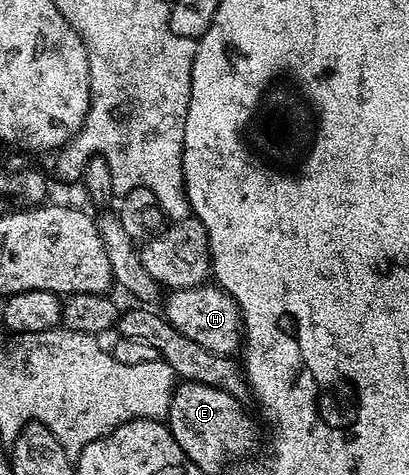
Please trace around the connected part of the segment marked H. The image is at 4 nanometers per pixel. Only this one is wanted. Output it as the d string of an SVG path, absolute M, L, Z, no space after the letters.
M215 284L188 287L185 290L172 290L162 306L162 313L168 322L182 336L190 336L202 348L229 356L235 355L242 346L242 319L236 301Z

